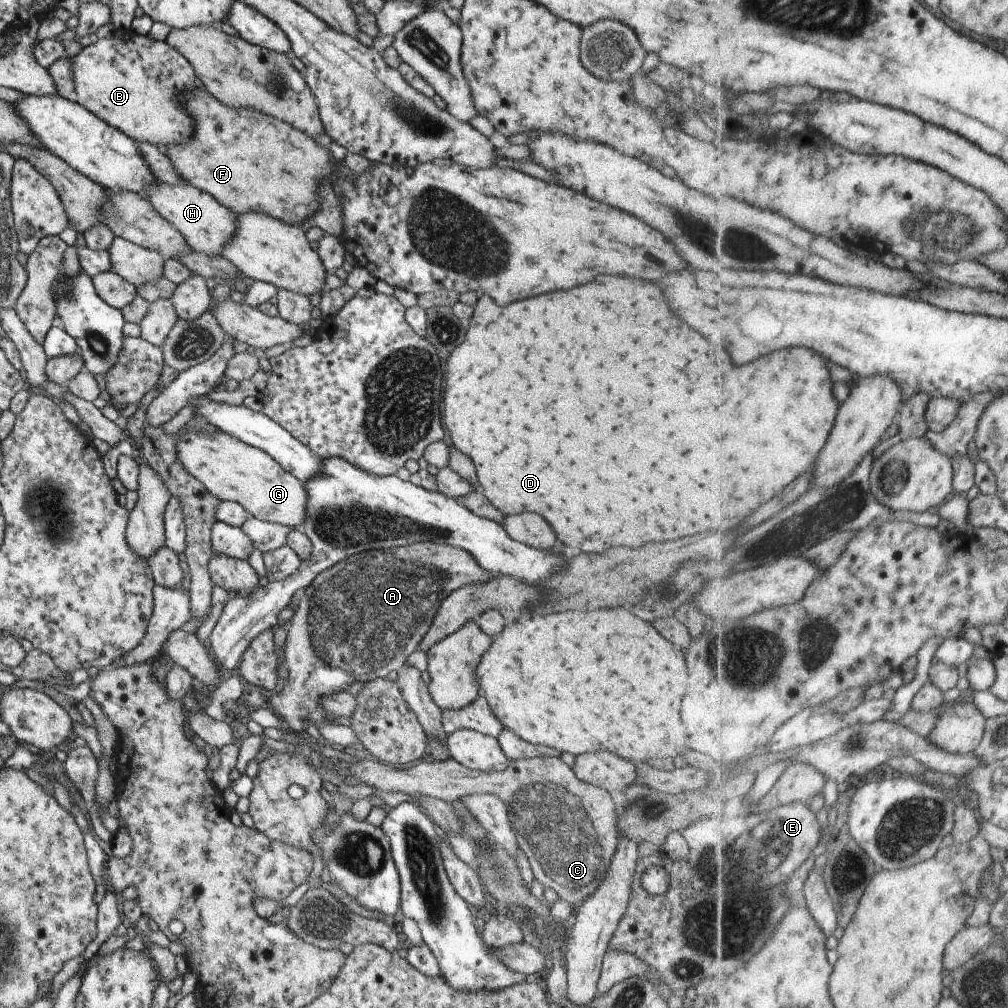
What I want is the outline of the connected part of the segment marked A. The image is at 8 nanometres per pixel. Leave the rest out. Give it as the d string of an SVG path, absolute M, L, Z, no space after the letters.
M432 542L357 553L322 570L302 590L297 610L286 624L283 664L288 679L272 692L270 710L277 710L293 730L301 728L305 720L321 724L333 719L319 706L319 697L345 691L355 680L363 683L399 671L427 632L440 602L458 588L485 584L490 574L463 549Z

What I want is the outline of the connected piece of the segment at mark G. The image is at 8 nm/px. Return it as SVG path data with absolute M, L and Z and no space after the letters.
M195 429L185 431L175 441L175 456L182 467L196 481L199 481L203 488L212 494L219 501L233 501L240 504L245 512L262 521L279 523L291 528L299 529L302 526L305 516L306 494L302 482L295 478L290 472L283 470L268 454L258 448L249 446L235 437L223 431L215 429Z

